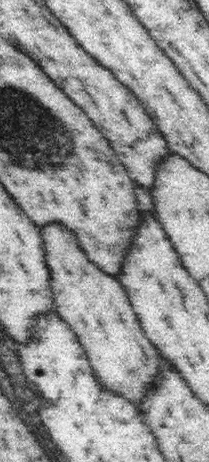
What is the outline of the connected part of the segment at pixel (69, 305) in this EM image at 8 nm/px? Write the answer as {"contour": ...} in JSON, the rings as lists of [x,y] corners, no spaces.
{"contour":[[[47,223],[39,227],[45,265],[49,269],[49,289],[56,310],[78,333],[82,346],[90,357],[95,373],[118,393],[136,402],[143,393],[145,381],[155,373],[155,355],[158,349],[149,341],[131,309],[125,289],[115,275],[101,271],[99,265],[89,261],[89,256],[79,245],[77,235],[63,223]]]}

